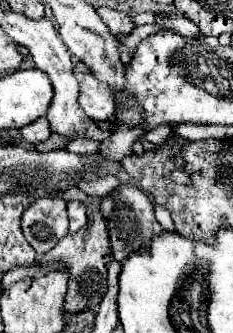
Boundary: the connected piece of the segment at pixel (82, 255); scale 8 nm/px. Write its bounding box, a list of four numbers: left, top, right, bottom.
[42,196,110,314]

